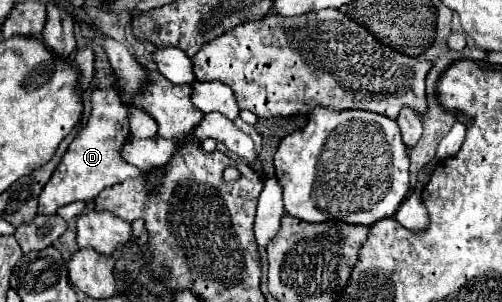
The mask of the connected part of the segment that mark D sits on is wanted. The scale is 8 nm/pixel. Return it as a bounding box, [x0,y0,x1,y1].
[39,89,143,215]

